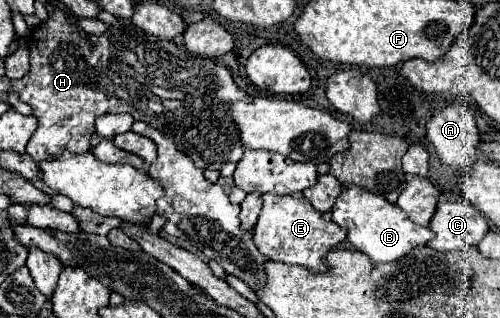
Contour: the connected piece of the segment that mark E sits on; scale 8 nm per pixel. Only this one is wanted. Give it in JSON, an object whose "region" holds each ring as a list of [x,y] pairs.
{"region":[[[264,194],[264,206],[258,216],[258,224],[254,228],[254,244],[274,262],[286,264],[300,264],[310,268],[312,272],[328,270],[324,258],[330,250],[334,250],[340,242],[346,240],[346,228],[324,220],[324,216],[314,210],[314,206],[306,198],[292,198],[292,196],[274,196]]]}

